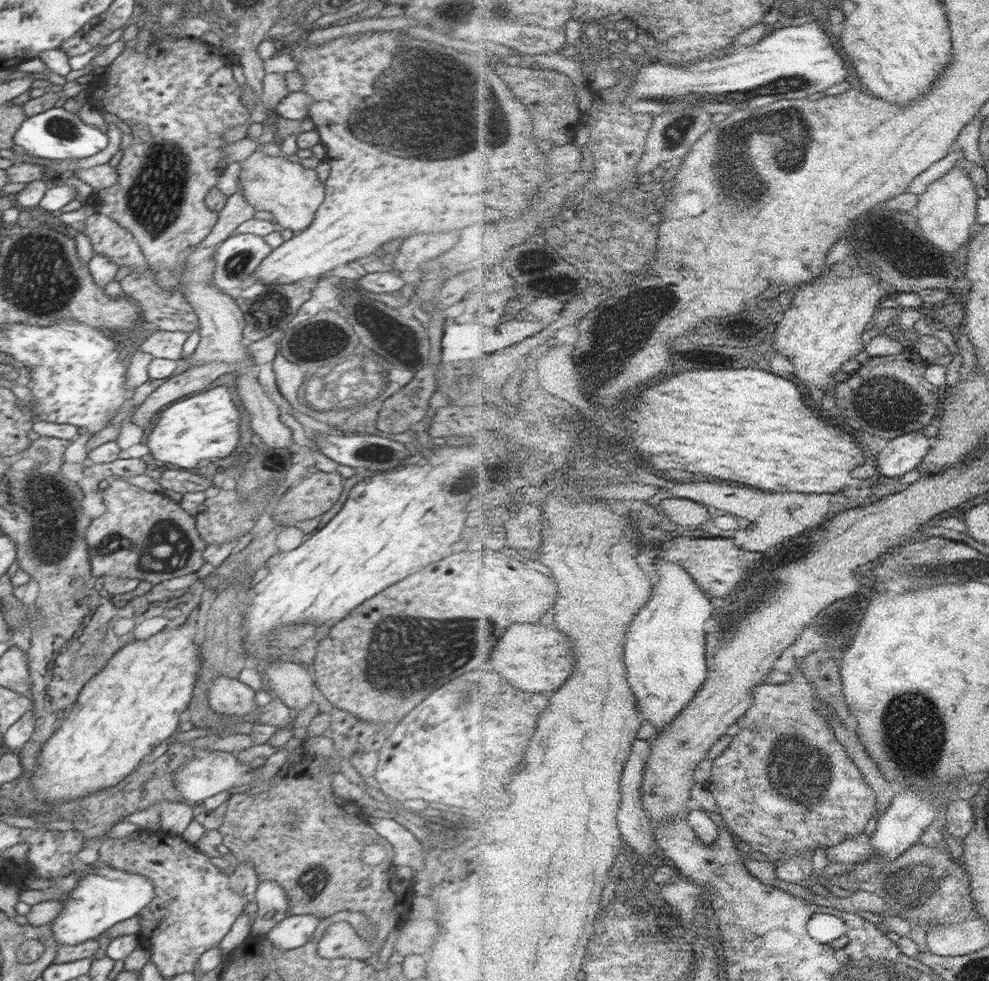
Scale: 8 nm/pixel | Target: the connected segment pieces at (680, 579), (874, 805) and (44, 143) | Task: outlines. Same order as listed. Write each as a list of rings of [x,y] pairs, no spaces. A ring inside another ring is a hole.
[[[659,560],[656,564],[659,582],[652,602],[648,603],[636,618],[636,626],[632,626],[632,638],[628,638],[628,672],[629,681],[639,698],[639,705],[646,720],[658,727],[659,734],[665,731],[691,704],[691,700],[705,686],[709,676],[707,657],[708,628],[716,615],[714,604],[707,592],[700,588],[695,576],[676,562]]]
[[[798,661],[798,664],[795,666],[792,676],[796,678],[796,686],[804,686],[804,690],[796,690],[796,686],[792,686],[792,681],[783,684],[764,683],[757,686],[754,695],[754,704],[738,722],[741,731],[734,737],[730,746],[718,758],[711,762],[713,765],[713,773],[706,782],[708,790],[711,790],[718,799],[718,814],[723,817],[723,821],[728,824],[728,828],[743,841],[750,844],[754,850],[758,850],[764,855],[767,855],[767,860],[773,862],[775,865],[778,861],[783,861],[791,857],[791,855],[788,854],[810,852],[814,854],[818,848],[824,848],[827,851],[835,848],[837,844],[866,832],[868,822],[870,822],[872,818],[878,817],[878,800],[876,800],[874,788],[868,785],[864,774],[862,774],[862,770],[860,770],[860,766],[854,762],[850,754],[848,754],[846,746],[844,746],[844,744],[838,740],[838,736],[834,734],[832,724],[828,722],[824,711],[819,707],[819,699],[826,700],[820,696],[816,685],[810,679],[806,678],[806,674],[804,674],[804,670],[800,668],[799,664],[800,661]]]
[[[52,108],[24,120],[24,123],[15,132],[13,139],[15,144],[22,146],[28,154],[50,160],[88,158],[104,150],[109,143],[107,134],[100,128],[84,124],[77,113],[68,112],[64,108]]]

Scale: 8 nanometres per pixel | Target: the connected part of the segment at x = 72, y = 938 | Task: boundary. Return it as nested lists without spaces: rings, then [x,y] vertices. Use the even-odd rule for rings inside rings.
[[[97,862],[92,873],[78,877],[78,885],[63,901],[63,910],[51,923],[53,935],[58,945],[75,945],[88,939],[97,939],[97,936],[101,936],[117,922],[139,914],[150,904],[155,893],[155,885],[151,878]]]

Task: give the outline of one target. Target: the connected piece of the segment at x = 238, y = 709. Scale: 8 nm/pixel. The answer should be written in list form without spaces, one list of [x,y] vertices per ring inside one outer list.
[[[218,676],[205,687],[207,701],[216,713],[241,717],[258,708],[254,704],[256,691],[238,678]]]

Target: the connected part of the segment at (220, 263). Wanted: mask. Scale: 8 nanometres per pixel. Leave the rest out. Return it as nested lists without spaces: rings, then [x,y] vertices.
[[[232,234],[216,246],[211,284],[228,295],[247,288],[258,265],[273,251],[256,234]]]

